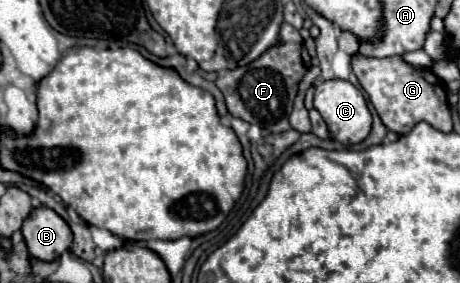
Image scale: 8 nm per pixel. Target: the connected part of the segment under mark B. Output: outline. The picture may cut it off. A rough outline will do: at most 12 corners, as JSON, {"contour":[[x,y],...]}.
{"contour":[[50,208],[22,224],[32,258],[58,260],[72,244],[68,224]]}

